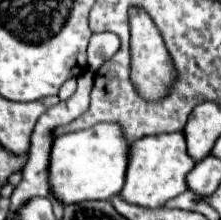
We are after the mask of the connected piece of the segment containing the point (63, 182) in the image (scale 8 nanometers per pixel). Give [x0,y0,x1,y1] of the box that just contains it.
[49,123,131,203]

